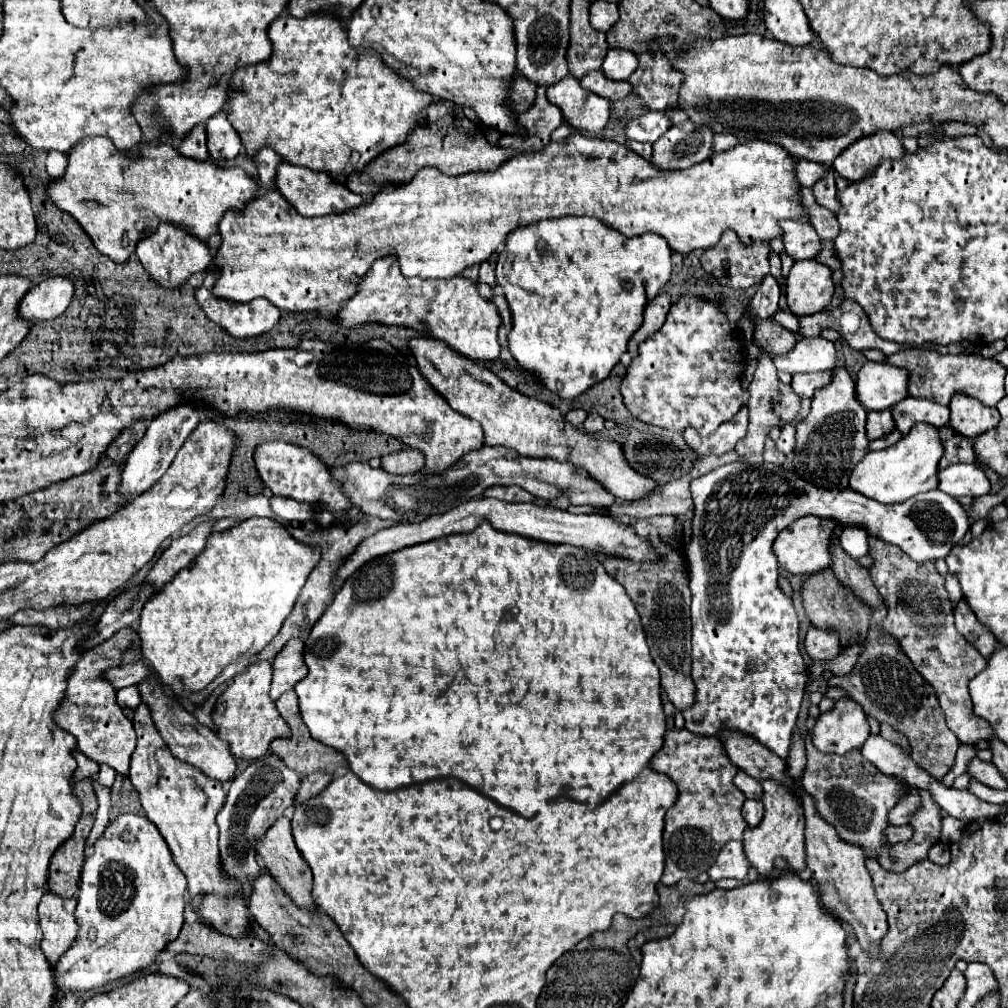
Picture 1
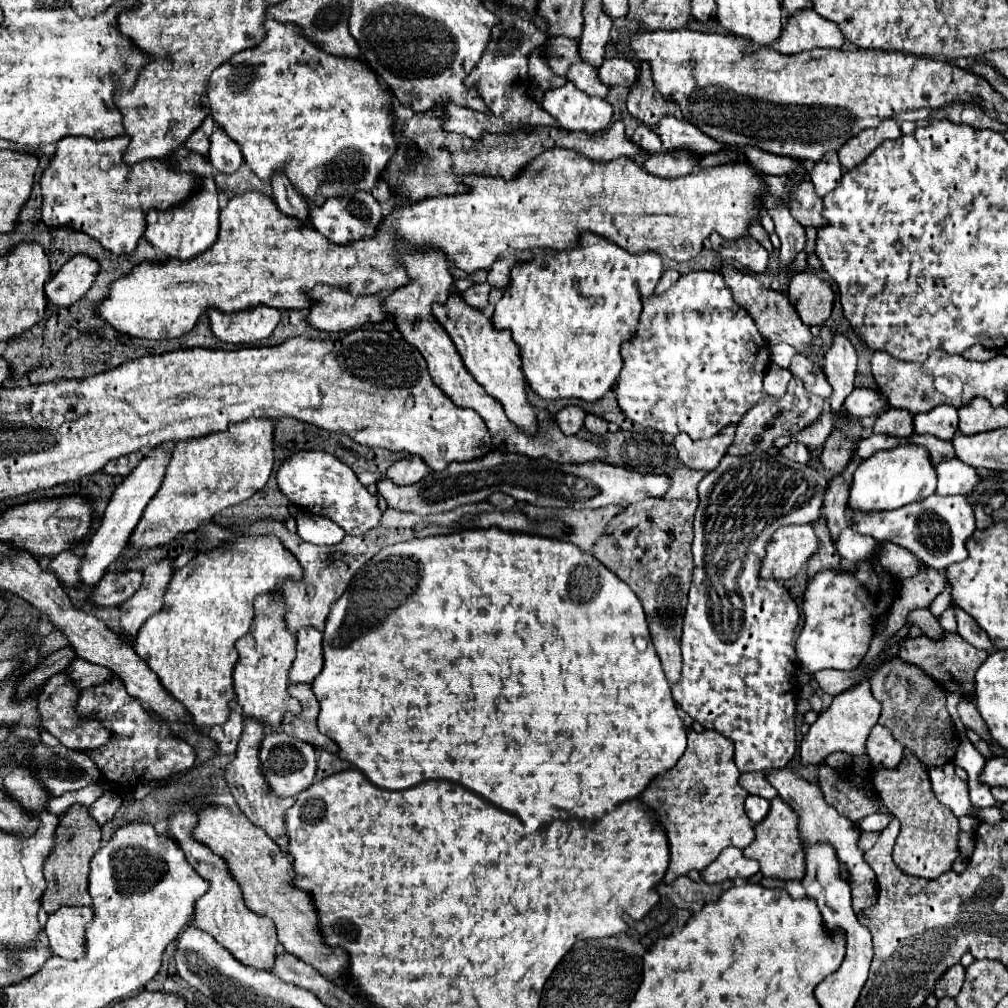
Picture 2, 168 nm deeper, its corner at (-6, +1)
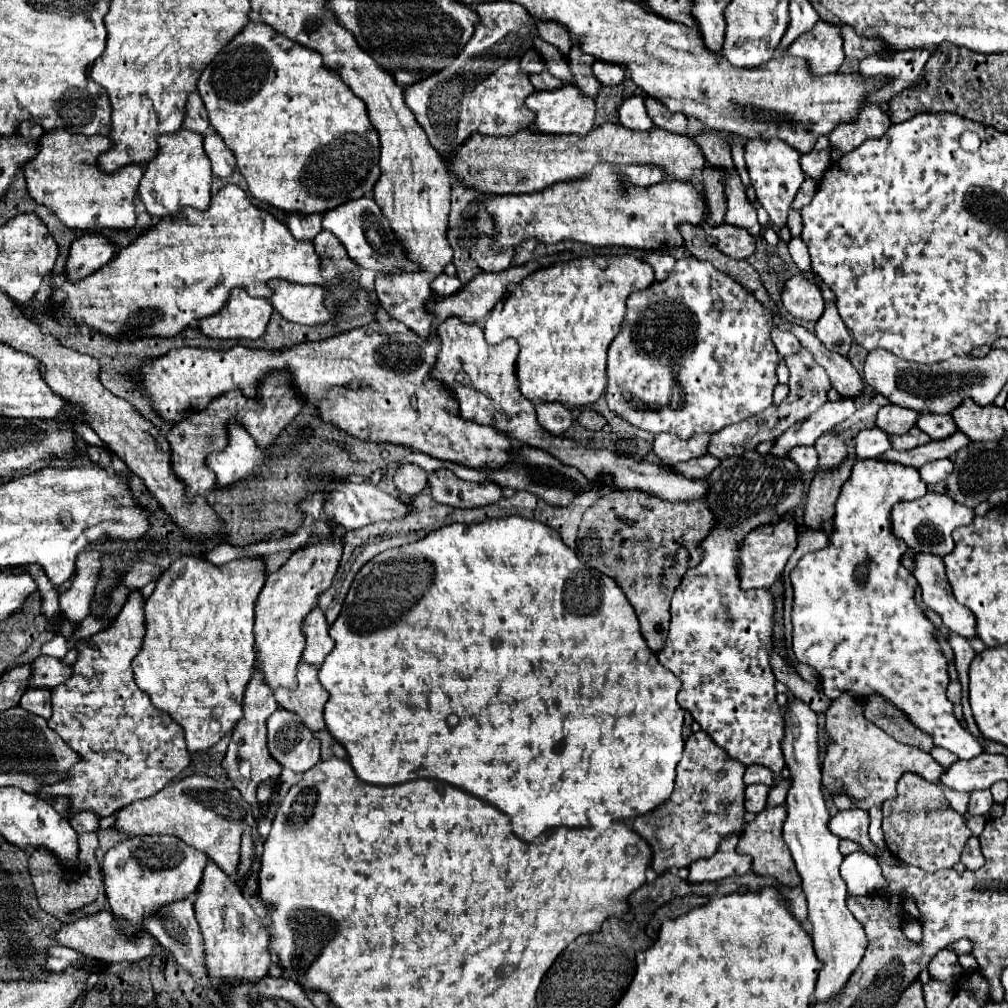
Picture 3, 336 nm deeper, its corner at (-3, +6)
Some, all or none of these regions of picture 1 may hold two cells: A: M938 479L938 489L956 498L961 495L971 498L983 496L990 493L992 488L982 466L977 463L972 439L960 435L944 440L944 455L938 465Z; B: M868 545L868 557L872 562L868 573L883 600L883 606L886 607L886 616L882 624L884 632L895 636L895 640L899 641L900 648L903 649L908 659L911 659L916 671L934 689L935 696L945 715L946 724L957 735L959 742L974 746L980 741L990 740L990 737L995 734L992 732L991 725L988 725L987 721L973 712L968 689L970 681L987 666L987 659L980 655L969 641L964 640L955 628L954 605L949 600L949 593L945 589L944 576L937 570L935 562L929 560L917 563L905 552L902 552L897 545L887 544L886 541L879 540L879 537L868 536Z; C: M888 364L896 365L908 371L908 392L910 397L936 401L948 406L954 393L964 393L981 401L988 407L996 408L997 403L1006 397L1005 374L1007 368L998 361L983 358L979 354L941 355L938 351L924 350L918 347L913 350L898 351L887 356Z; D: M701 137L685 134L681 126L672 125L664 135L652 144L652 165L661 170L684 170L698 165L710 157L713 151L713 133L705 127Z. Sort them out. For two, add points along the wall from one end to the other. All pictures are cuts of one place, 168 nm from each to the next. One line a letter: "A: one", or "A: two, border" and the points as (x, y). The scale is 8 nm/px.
A: two, border (976, 463), (957, 462), (938, 470)
B: one
C: one
D: one

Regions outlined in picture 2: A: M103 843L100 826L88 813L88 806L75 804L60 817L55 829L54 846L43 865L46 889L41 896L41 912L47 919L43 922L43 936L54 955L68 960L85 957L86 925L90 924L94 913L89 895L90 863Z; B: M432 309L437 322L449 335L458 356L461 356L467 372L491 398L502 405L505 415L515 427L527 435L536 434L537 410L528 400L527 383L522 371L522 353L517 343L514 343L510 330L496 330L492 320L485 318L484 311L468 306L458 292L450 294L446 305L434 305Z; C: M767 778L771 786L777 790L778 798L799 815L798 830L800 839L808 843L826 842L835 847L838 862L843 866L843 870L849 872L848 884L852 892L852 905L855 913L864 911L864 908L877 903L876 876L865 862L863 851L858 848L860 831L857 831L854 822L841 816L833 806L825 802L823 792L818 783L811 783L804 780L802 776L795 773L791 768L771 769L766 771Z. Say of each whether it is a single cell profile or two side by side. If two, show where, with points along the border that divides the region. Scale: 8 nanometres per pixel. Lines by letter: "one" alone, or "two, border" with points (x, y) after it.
A: two, border (91, 907), (63, 905), (46, 916)
B: one
C: one

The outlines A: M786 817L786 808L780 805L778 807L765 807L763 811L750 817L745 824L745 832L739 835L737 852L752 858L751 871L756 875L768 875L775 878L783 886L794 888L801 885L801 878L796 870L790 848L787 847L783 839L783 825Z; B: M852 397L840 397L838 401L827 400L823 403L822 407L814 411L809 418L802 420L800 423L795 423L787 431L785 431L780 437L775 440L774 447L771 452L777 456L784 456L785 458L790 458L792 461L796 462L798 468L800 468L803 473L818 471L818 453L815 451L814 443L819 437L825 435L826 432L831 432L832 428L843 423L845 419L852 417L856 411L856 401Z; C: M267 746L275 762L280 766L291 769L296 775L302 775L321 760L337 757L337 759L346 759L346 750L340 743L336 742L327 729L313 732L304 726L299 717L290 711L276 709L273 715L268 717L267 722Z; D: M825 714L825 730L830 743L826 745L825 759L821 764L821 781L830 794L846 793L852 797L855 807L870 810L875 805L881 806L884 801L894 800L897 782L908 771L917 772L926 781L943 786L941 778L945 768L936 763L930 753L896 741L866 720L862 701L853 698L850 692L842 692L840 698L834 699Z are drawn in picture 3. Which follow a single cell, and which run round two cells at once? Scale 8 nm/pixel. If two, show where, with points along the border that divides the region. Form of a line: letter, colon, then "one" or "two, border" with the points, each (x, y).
A: one
B: two, border (812, 446), (797, 445), (788, 453), (788, 457)
C: two, border (315, 732), (314, 736), (319, 742), (321, 759)
D: one

